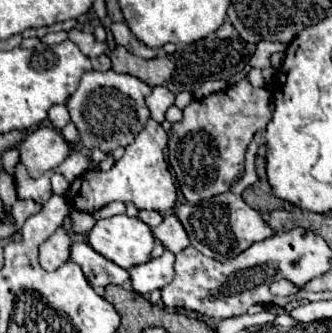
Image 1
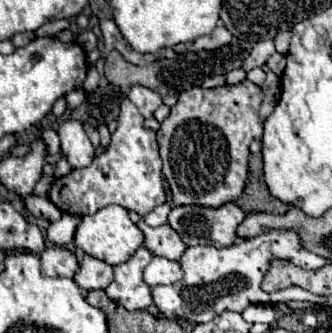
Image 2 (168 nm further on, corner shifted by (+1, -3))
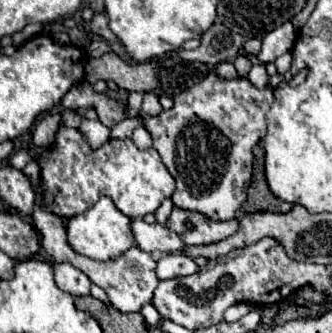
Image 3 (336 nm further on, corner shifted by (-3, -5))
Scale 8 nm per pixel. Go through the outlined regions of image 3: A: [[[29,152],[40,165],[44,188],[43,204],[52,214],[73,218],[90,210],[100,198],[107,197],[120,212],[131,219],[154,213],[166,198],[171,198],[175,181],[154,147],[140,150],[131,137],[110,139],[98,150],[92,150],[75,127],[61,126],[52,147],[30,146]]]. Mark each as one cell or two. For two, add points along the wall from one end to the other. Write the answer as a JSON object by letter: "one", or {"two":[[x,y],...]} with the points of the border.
{"A":"one"}

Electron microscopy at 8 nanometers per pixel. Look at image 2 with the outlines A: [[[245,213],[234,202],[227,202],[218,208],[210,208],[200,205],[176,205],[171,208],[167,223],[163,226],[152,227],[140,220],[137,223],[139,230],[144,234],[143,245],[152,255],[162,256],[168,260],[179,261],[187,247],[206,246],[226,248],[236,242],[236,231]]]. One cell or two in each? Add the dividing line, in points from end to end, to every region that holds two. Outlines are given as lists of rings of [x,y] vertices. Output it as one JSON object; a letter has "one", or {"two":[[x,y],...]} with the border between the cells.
{"A":{"two":[[166,223],[178,234],[186,247]]}}

